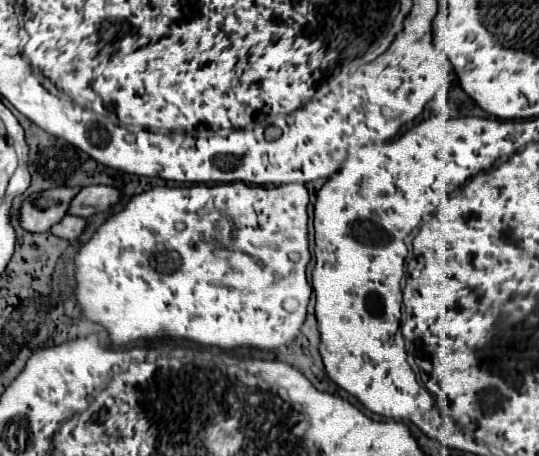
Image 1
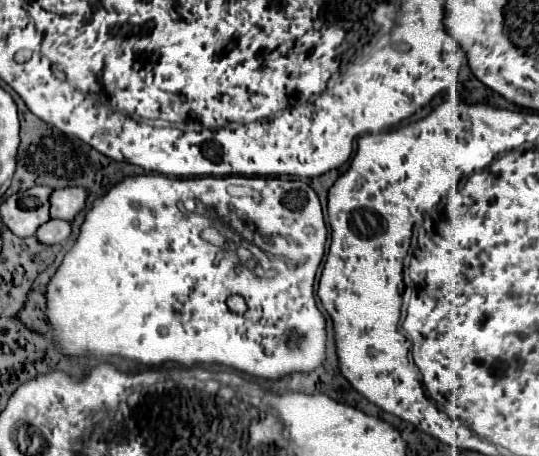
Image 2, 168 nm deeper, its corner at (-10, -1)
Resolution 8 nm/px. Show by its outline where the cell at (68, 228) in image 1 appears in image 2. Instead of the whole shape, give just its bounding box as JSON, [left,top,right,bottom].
[37,219,71,245]

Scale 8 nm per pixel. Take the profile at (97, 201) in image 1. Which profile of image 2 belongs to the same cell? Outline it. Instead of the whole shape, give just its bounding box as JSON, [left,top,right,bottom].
[51,187,87,221]

